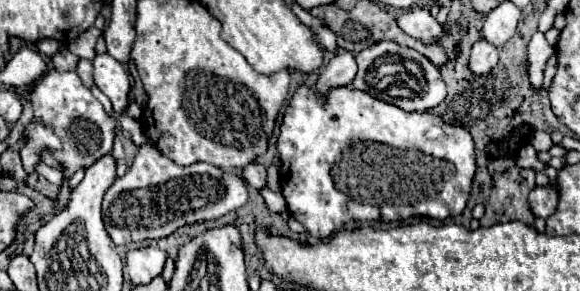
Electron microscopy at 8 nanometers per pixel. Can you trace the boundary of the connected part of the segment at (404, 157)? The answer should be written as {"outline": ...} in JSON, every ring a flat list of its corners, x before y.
{"outline":[[299,86,295,96,291,98,285,116,283,116,283,124,281,124,281,134,279,134,279,142,277,142,277,152,281,158,281,190,283,196,287,200,287,208,291,212,291,216,295,216,305,230,313,236,313,238,327,238,333,232,337,232,343,224,351,222,351,220,359,220,359,222,371,222,371,220,405,220,411,216,429,216,429,218,437,218,437,220,445,220,449,216,459,216,465,210,465,204,469,200,469,192,471,192,471,180,475,174,475,152,473,152,473,138,471,134,461,128,461,126,453,126,441,120,441,116,433,114,431,110,425,112,403,112,401,108,381,102,361,90,353,90,349,86,341,86,341,88,333,88,329,92,329,102,323,106,317,102,317,96,313,94,311,88,307,86]]}

